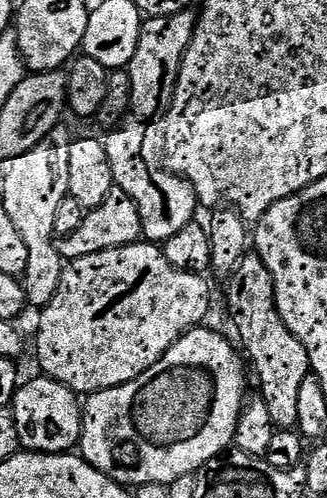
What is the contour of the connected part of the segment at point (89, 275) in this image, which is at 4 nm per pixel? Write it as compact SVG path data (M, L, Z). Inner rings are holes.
M138 241L119 249L107 249L103 253L91 253L91 257L79 257L66 262L61 267L61 280L55 289L55 297L51 297L51 301L40 312L41 324L37 327L37 359L45 370L42 372L56 383L62 383L64 387L69 387L78 393L111 389L139 377L147 369L151 369L151 365L155 365L155 361L159 361L159 357L163 357L163 353L167 353L171 345L175 345L180 335L206 322L205 314L209 311L209 283L205 278L204 274L192 275L190 271L175 269L167 261L164 250L148 241Z

